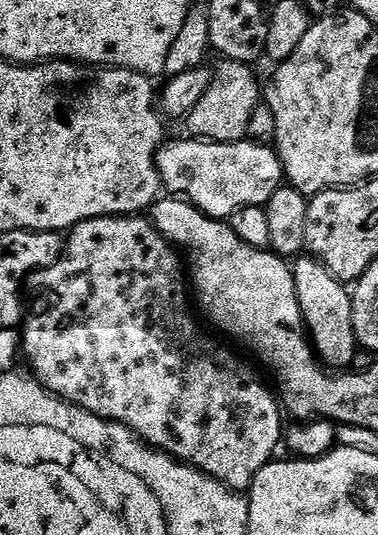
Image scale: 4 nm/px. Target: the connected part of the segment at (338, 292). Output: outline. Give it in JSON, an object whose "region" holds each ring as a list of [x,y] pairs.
{"region":[[[311,257],[297,258],[292,267],[292,276],[298,293],[298,305],[302,309],[304,326],[317,356],[329,368],[351,368],[358,344],[354,333],[354,313],[349,288],[338,282],[319,261]]]}

